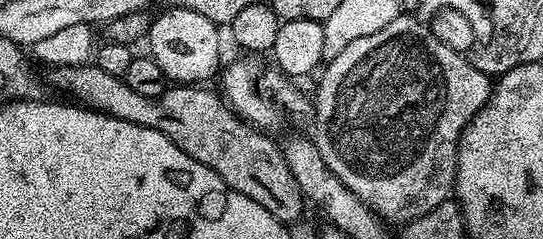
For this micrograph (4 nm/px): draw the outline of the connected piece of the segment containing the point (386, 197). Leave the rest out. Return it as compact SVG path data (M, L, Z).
M417 16L414 17L397 17L395 21L388 23L388 27L384 27L384 31L376 31L376 35L364 35L364 39L355 39L353 43L348 43L348 47L344 47L344 51L340 51L336 59L325 62L321 70L322 78L318 81L318 94L314 97L314 146L320 151L324 163L328 163L332 175L336 175L336 179L340 179L340 183L344 183L344 187L352 195L356 195L356 199L360 199L375 216L386 223L414 221L448 200L458 176L458 141L466 130L466 124L485 107L492 92L491 74L477 69L469 56L465 57L452 46L445 45L447 42L443 38L436 36Z

